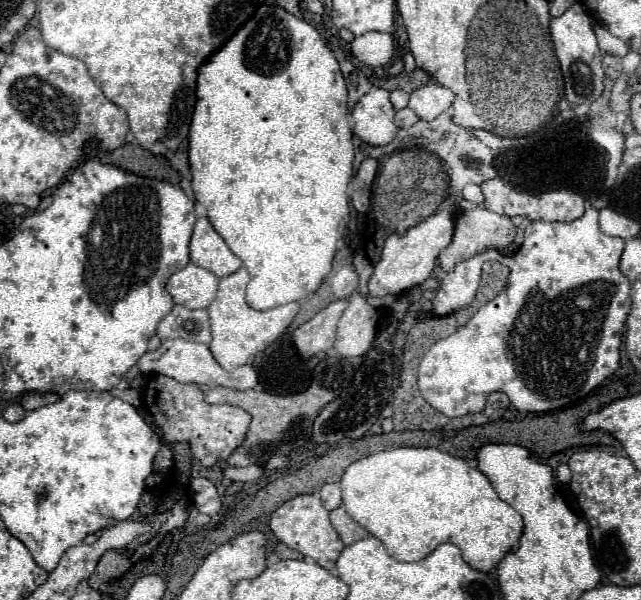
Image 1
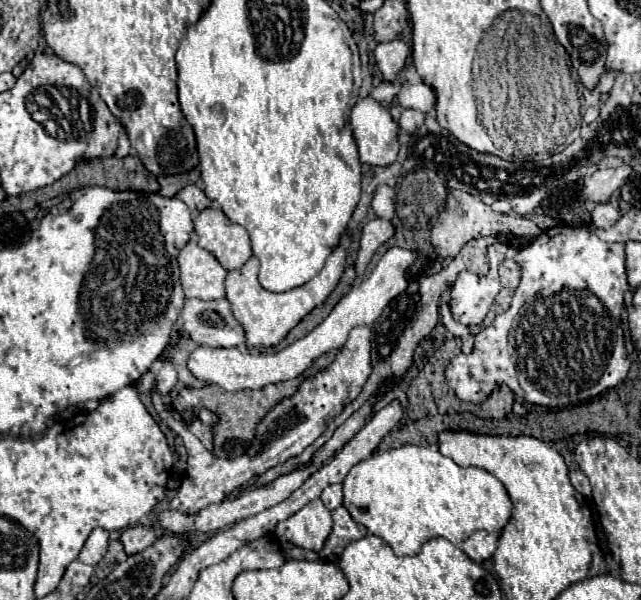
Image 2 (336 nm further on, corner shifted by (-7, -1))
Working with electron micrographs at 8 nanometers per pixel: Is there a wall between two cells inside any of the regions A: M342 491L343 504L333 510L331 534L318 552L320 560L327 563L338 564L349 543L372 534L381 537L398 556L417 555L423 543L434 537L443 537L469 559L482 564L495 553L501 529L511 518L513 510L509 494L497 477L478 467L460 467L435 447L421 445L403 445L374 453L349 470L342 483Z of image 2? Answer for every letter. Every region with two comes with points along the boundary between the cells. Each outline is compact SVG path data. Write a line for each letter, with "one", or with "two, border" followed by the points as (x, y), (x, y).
A: two, border (341, 506), (356, 522), (362, 524), (368, 533)

